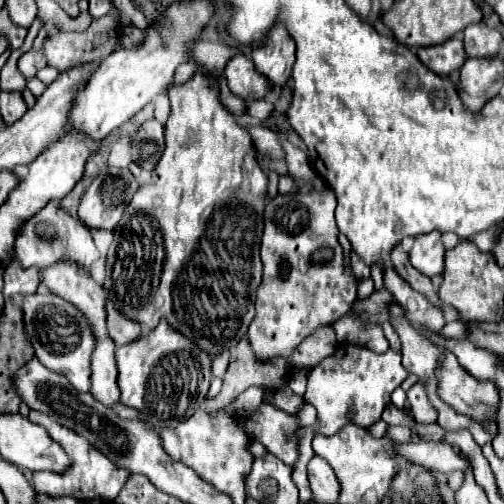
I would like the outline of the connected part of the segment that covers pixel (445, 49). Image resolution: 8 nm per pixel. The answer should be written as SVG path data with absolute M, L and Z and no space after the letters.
M449 38L443 44L419 48L417 56L427 68L437 72L439 76L449 76L453 70L461 68L463 62L467 60L463 40L459 38Z

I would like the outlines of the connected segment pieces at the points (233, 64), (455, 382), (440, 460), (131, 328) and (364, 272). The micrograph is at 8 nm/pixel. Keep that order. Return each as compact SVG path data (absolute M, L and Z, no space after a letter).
M237 54L227 62L223 76L227 78L231 92L235 96L241 96L243 100L267 98L275 88L273 84L269 84L269 78L255 70L253 60L243 54Z
M443 352L439 370L439 396L451 408L477 422L495 422L501 398L493 384L483 384L469 376L451 352Z
M409 442L409 444L399 444L397 452L405 460L413 460L429 470L435 472L453 472L453 470L465 470L471 468L471 462L457 452L449 444L439 444L439 442Z
M107 300L107 330L117 346L123 346L141 336L141 324L121 314L111 300Z
M351 251L351 265L352 270L360 280L366 280L371 276L371 270L370 267L367 266L362 260L359 259L359 257Z

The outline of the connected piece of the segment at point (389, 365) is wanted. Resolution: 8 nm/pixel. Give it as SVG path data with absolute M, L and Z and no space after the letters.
M343 346L343 348L339 348L337 354L327 356L325 360L321 360L307 374L309 382L307 382L305 400L309 404L313 404L319 412L317 414L319 422L321 422L319 432L325 434L325 436L331 436L347 424L357 424L357 426L363 426L363 428L375 424L377 420L381 420L381 414L383 414L385 406L391 402L391 392L407 378L407 374L409 372L401 364L401 352L387 350L385 354L375 354L375 352L371 352L369 348L363 348L363 346Z

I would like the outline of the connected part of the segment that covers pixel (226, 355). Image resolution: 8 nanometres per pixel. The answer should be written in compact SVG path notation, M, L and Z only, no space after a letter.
M226 350L214 356L214 359L212 360L213 377L224 376L229 364L229 358L230 358L230 353Z

